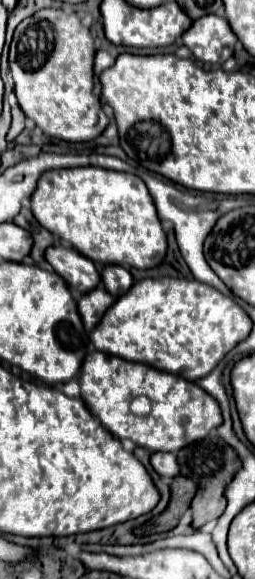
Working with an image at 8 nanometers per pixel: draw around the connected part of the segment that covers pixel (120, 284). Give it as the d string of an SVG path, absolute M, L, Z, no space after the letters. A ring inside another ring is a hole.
M106 266L102 270L102 284L114 298L120 298L120 294L126 294L132 288L134 278L122 266Z

